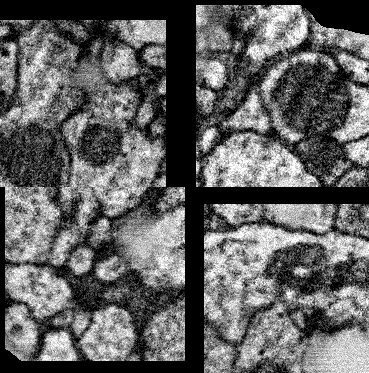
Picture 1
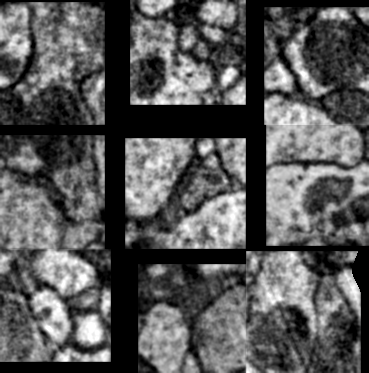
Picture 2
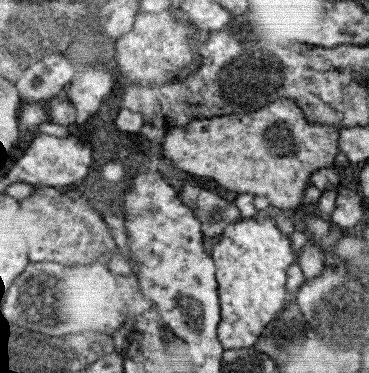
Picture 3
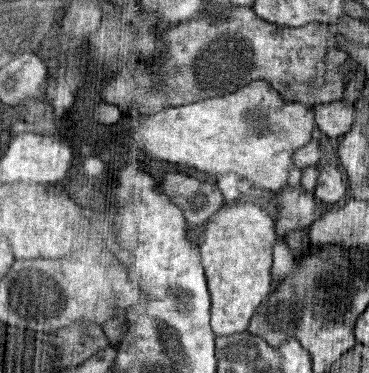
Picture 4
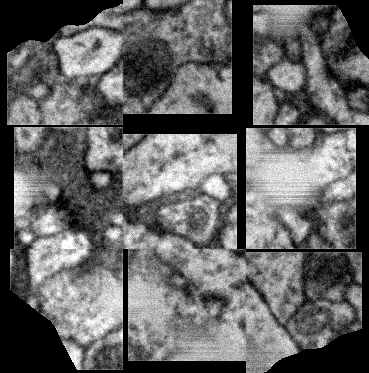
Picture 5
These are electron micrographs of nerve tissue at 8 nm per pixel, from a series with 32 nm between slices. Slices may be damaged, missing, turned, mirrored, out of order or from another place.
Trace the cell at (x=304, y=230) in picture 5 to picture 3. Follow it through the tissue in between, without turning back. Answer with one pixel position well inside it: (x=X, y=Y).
(x=295, y=280)

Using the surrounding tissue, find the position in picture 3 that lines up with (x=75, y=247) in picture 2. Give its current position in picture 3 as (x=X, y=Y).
(x=136, y=101)

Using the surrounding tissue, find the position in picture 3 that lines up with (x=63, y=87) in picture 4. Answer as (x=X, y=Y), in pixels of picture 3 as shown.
(x=89, y=91)

